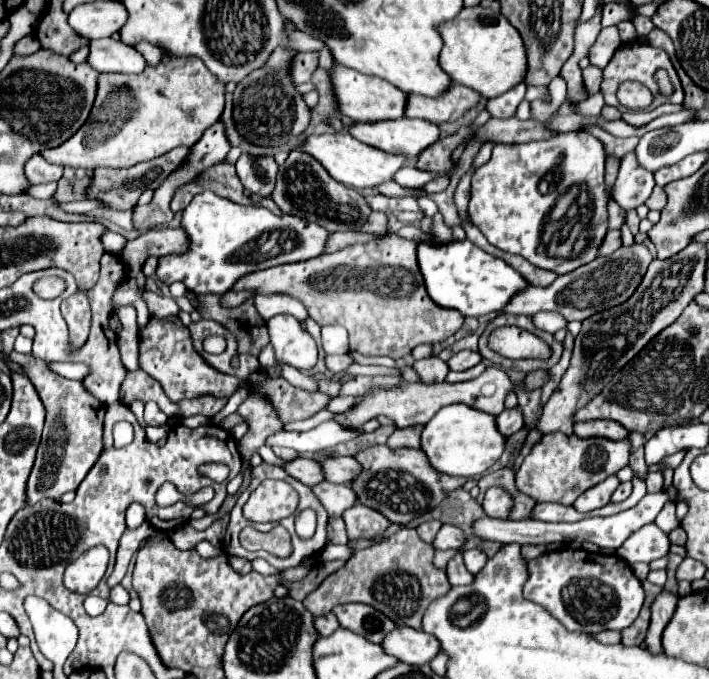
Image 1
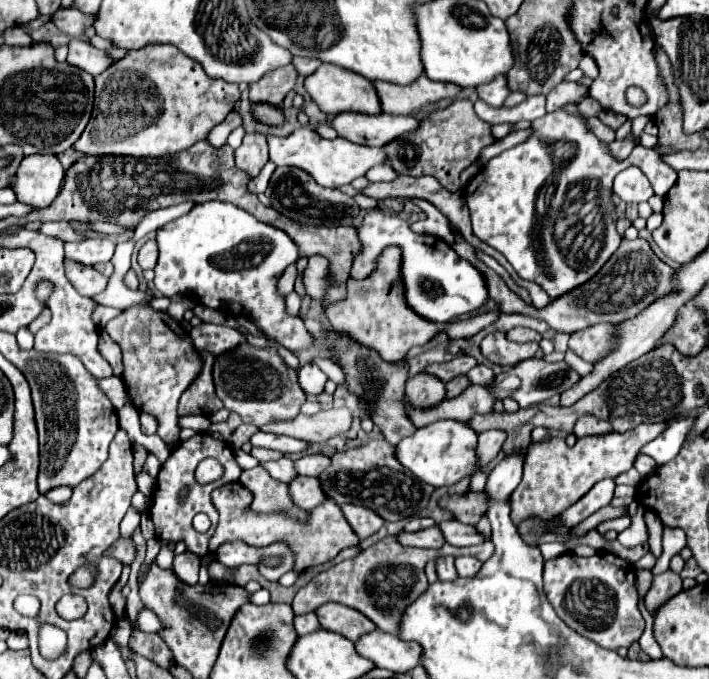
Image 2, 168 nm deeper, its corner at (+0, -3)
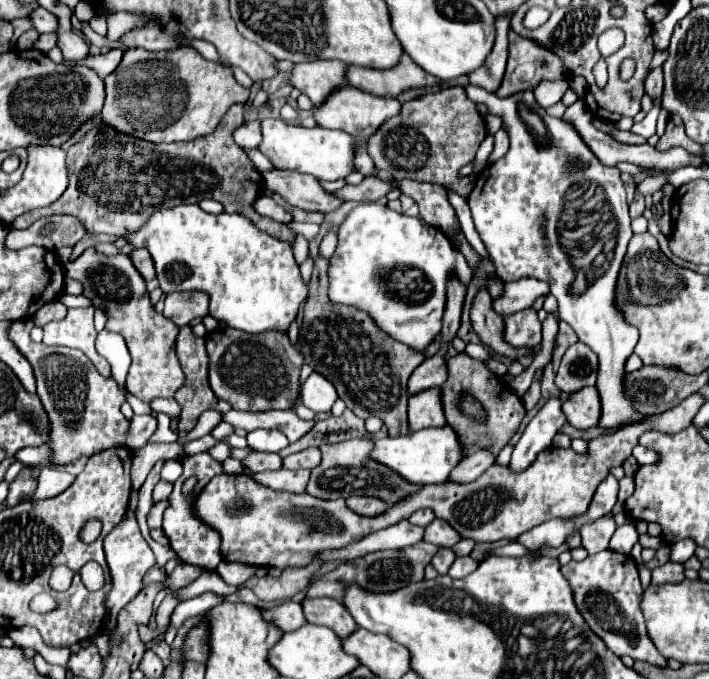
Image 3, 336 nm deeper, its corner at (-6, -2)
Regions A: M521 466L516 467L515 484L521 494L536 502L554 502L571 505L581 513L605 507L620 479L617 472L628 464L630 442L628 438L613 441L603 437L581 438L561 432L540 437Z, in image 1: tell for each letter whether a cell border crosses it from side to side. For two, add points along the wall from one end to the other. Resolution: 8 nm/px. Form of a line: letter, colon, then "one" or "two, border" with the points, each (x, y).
A: two, border (616, 474), (610, 474), (587, 488), (572, 505)

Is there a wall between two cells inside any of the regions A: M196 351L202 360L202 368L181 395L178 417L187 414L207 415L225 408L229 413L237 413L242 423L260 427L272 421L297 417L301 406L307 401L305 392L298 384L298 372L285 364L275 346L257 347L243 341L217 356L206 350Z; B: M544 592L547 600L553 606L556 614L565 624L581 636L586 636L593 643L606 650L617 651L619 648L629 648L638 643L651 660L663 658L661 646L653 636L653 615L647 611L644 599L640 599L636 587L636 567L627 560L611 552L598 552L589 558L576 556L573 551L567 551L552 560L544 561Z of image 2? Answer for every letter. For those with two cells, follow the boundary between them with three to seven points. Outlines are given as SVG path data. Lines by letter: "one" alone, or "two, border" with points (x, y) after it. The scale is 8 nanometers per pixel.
A: two, border (216, 356), (212, 363), (211, 376), (216, 396), (224, 407)
B: two, border (640, 599), (636, 606), (645, 623), (644, 629), (637, 641)

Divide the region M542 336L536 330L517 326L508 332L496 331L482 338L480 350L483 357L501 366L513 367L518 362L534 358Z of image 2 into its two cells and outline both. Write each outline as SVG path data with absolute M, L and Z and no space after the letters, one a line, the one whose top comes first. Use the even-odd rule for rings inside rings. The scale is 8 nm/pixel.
M517 326L511 329L508 329L506 333L507 340L517 343L525 342L541 342L542 336L536 330L526 328L523 326Z
M496 331L482 338L480 345L481 354L487 360L501 366L513 367L518 362L534 358L539 350L539 343L517 343L507 340L506 333Z

